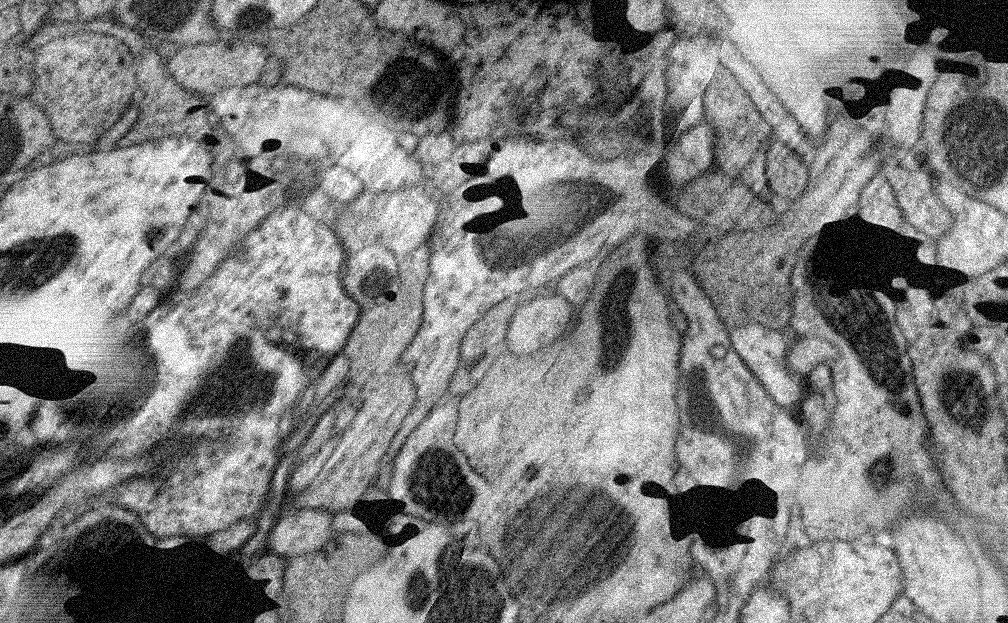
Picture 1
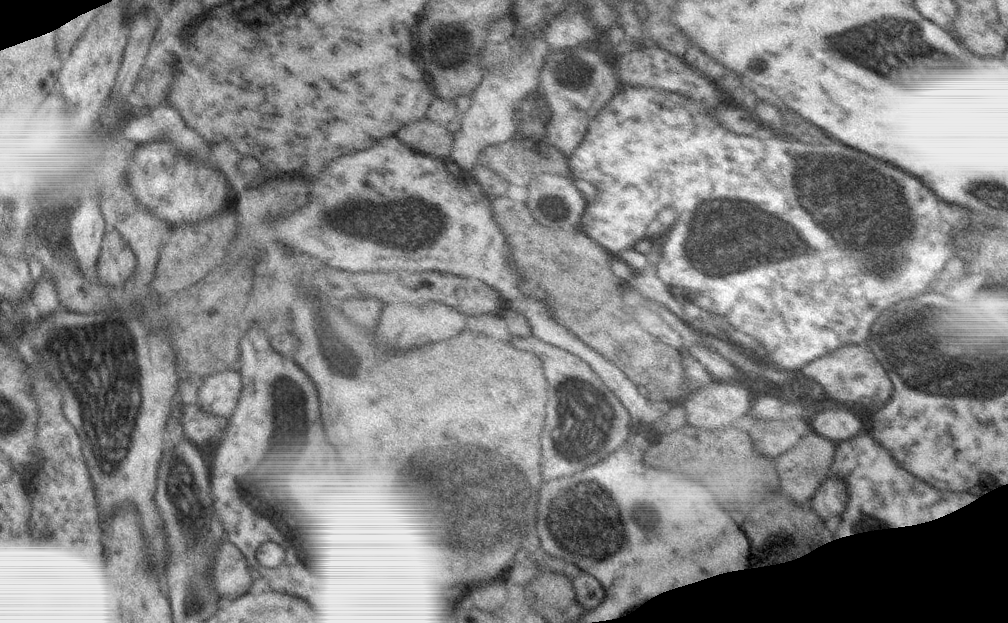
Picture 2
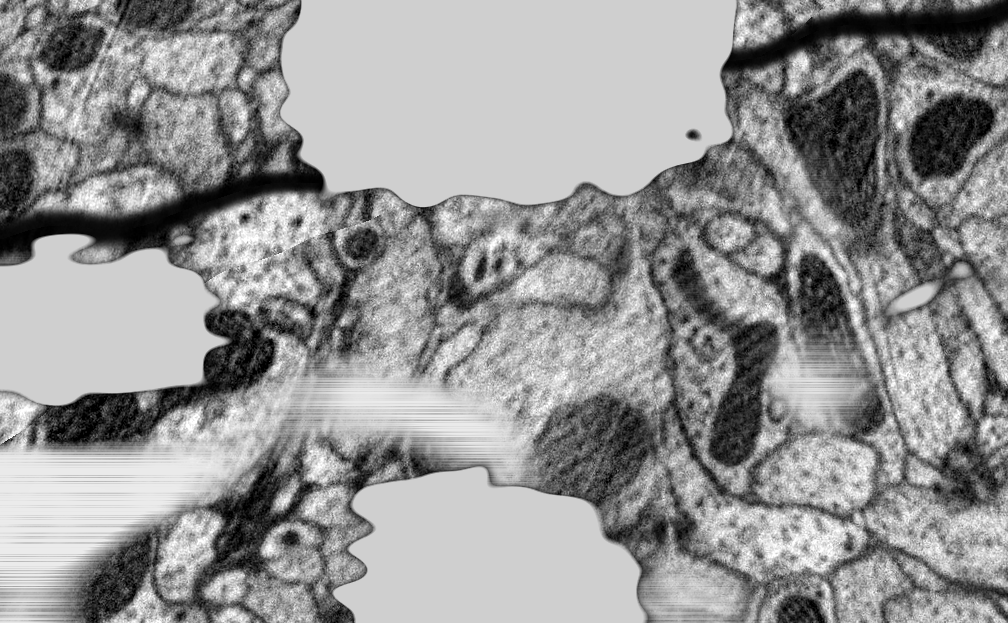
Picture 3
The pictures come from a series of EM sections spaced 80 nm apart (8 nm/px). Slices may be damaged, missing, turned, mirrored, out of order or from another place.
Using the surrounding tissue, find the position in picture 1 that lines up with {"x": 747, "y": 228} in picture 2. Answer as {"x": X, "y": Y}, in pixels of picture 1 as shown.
{"x": 213, "y": 381}

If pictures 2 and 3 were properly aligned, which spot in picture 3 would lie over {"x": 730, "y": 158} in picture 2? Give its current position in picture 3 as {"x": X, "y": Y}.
{"x": 216, "y": 257}

